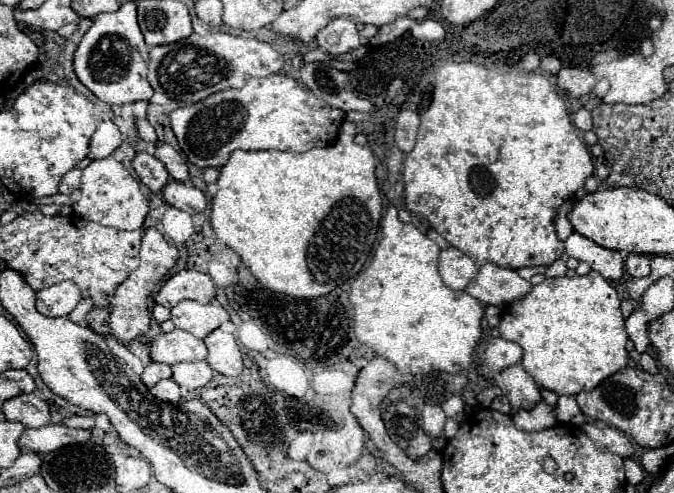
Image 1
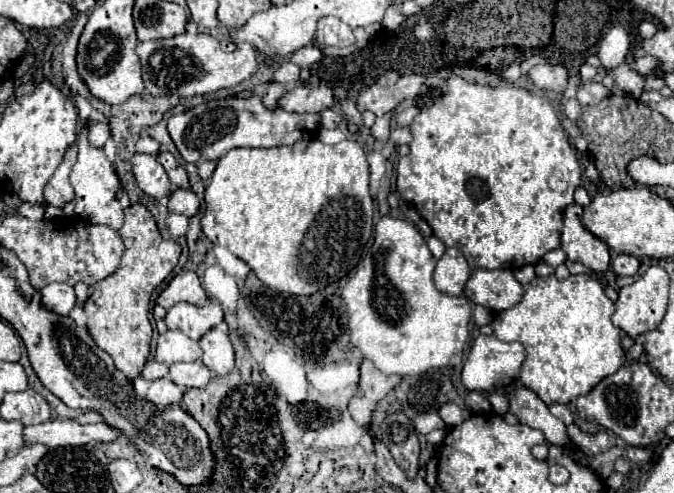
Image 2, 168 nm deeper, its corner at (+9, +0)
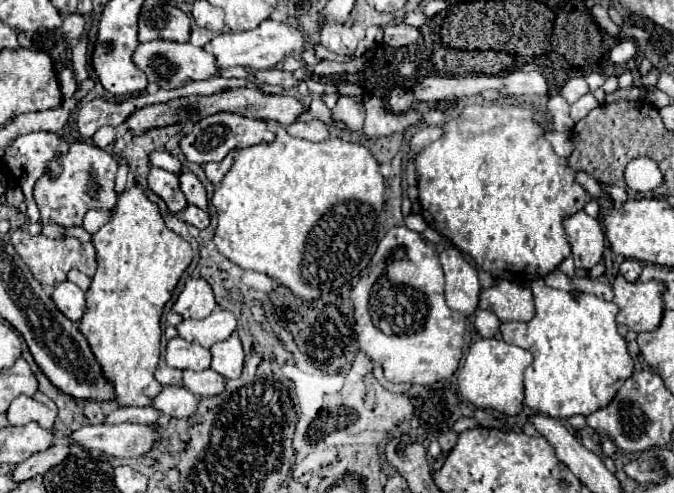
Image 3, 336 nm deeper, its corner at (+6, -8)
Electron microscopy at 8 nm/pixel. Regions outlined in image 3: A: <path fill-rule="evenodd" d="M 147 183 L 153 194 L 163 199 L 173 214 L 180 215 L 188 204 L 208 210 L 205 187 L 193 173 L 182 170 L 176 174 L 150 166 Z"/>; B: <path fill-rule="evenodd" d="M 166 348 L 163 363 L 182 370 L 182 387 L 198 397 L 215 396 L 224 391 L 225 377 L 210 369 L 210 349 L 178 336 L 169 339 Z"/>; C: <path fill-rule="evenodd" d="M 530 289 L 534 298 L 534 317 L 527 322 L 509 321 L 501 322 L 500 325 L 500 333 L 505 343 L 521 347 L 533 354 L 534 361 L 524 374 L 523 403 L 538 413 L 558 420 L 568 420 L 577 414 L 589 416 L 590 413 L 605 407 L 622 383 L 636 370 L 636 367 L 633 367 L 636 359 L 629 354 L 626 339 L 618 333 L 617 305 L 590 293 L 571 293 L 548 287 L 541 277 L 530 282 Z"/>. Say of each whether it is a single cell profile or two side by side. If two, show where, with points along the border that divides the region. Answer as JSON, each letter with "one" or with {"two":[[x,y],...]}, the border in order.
{"A":{"two":[[178,174],[180,190],[188,203]]},"B":{"two":[[209,368],[202,370],[186,368],[182,370]]},"C":"one"}

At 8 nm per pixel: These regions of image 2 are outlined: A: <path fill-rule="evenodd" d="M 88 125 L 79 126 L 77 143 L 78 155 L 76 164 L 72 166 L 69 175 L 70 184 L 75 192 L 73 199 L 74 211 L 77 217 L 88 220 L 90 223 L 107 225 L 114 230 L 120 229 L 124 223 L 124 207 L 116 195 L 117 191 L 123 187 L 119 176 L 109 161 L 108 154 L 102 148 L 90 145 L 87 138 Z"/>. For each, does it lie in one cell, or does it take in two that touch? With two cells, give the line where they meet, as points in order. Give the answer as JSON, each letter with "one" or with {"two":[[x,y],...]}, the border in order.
{"A":"one"}

